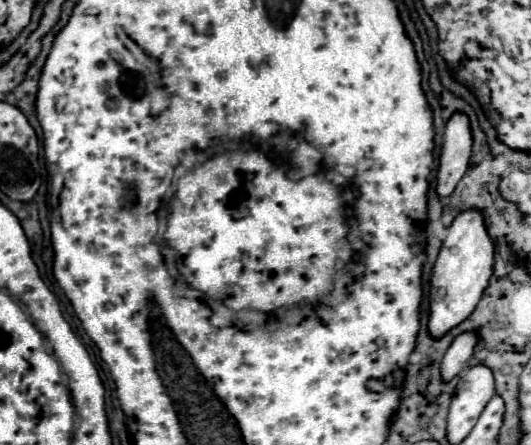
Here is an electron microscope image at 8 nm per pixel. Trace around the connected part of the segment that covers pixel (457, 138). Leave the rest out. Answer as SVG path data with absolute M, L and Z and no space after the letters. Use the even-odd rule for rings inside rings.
M454 113L452 119L446 123L436 175L436 195L440 199L446 199L466 173L470 153L472 153L472 133L468 117L462 113Z

